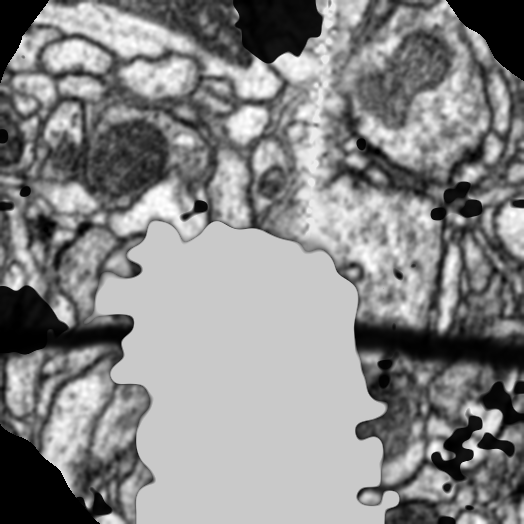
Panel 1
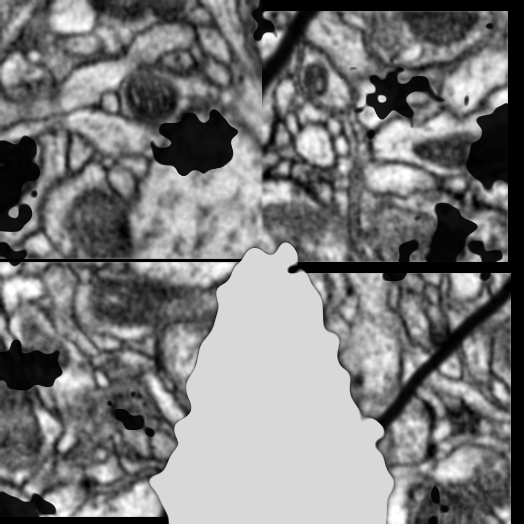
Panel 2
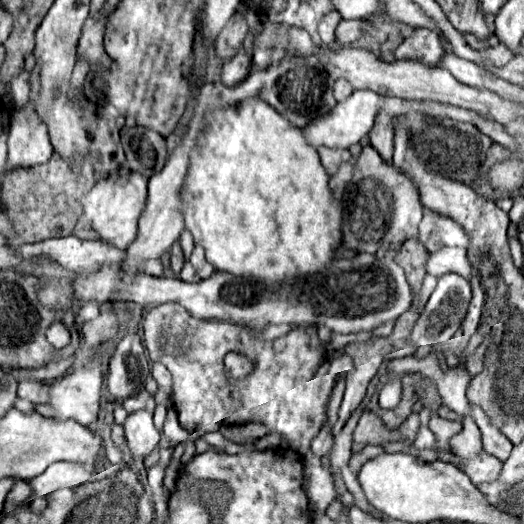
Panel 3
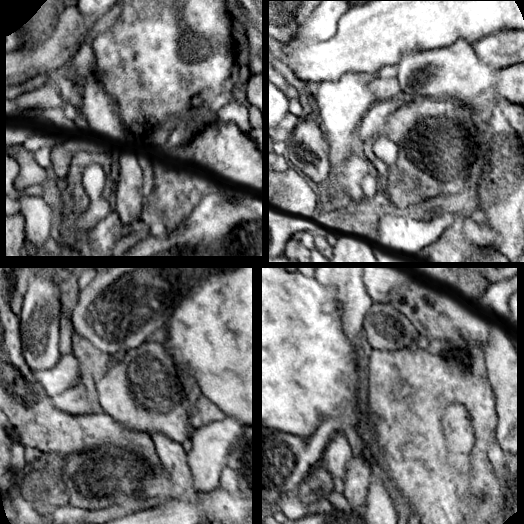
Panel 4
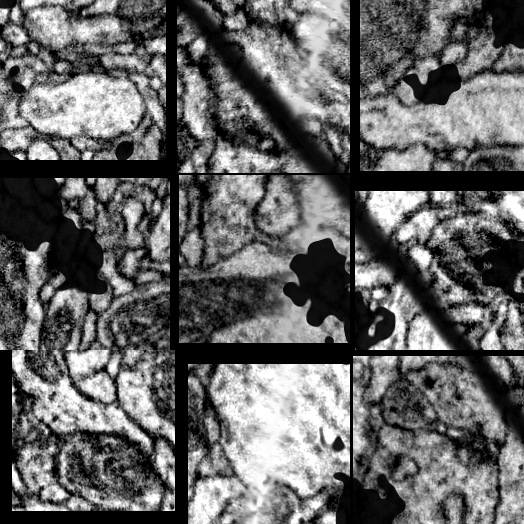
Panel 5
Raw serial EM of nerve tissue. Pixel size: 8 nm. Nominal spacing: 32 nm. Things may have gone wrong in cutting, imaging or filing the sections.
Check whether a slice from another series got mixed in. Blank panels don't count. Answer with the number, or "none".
none

